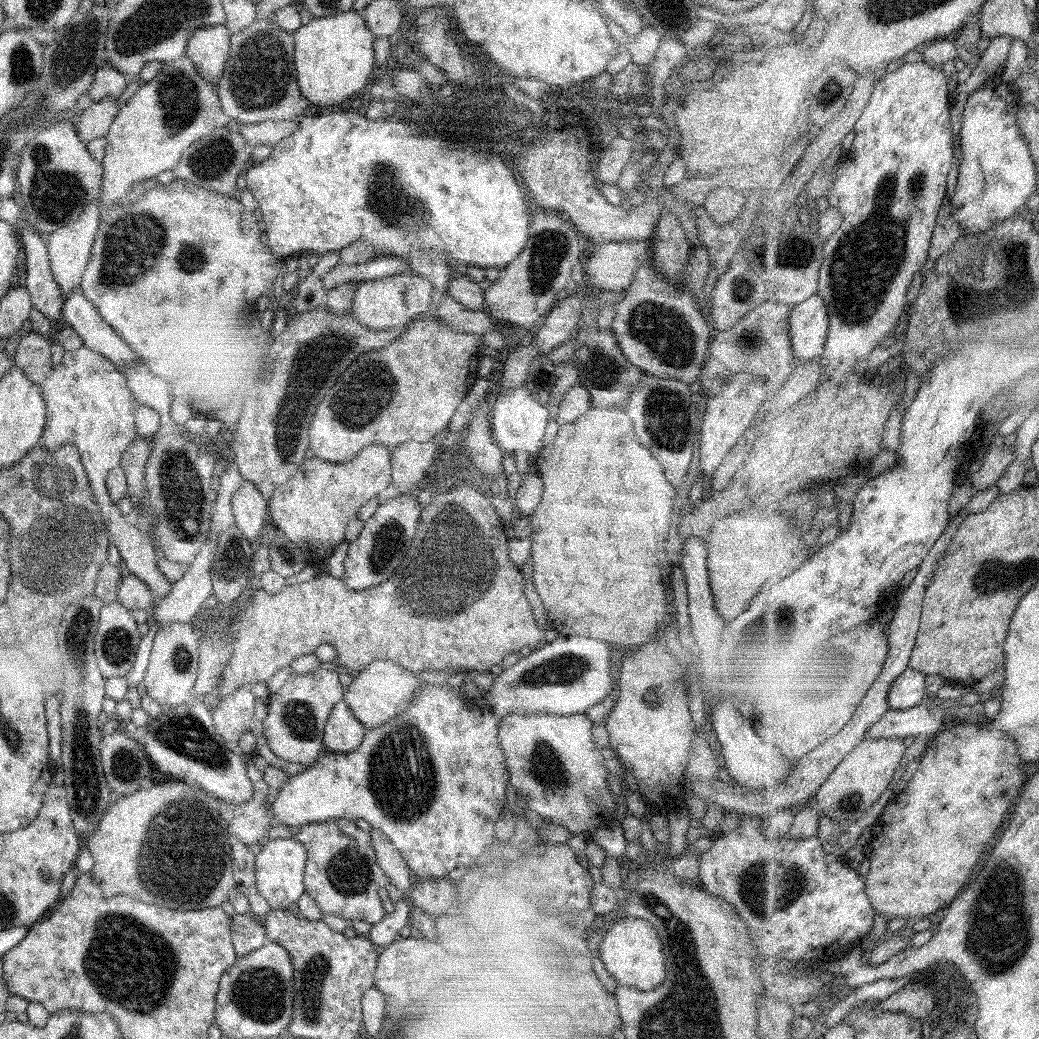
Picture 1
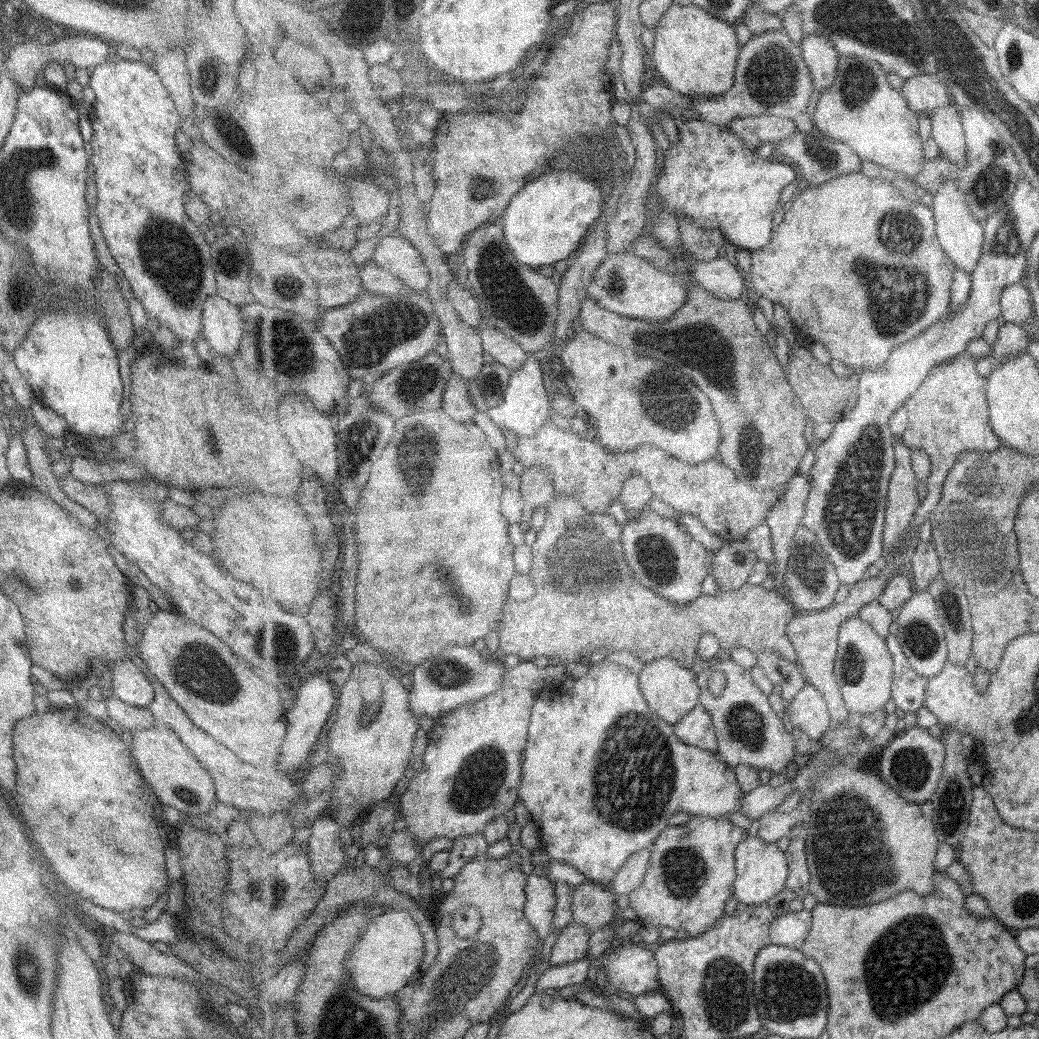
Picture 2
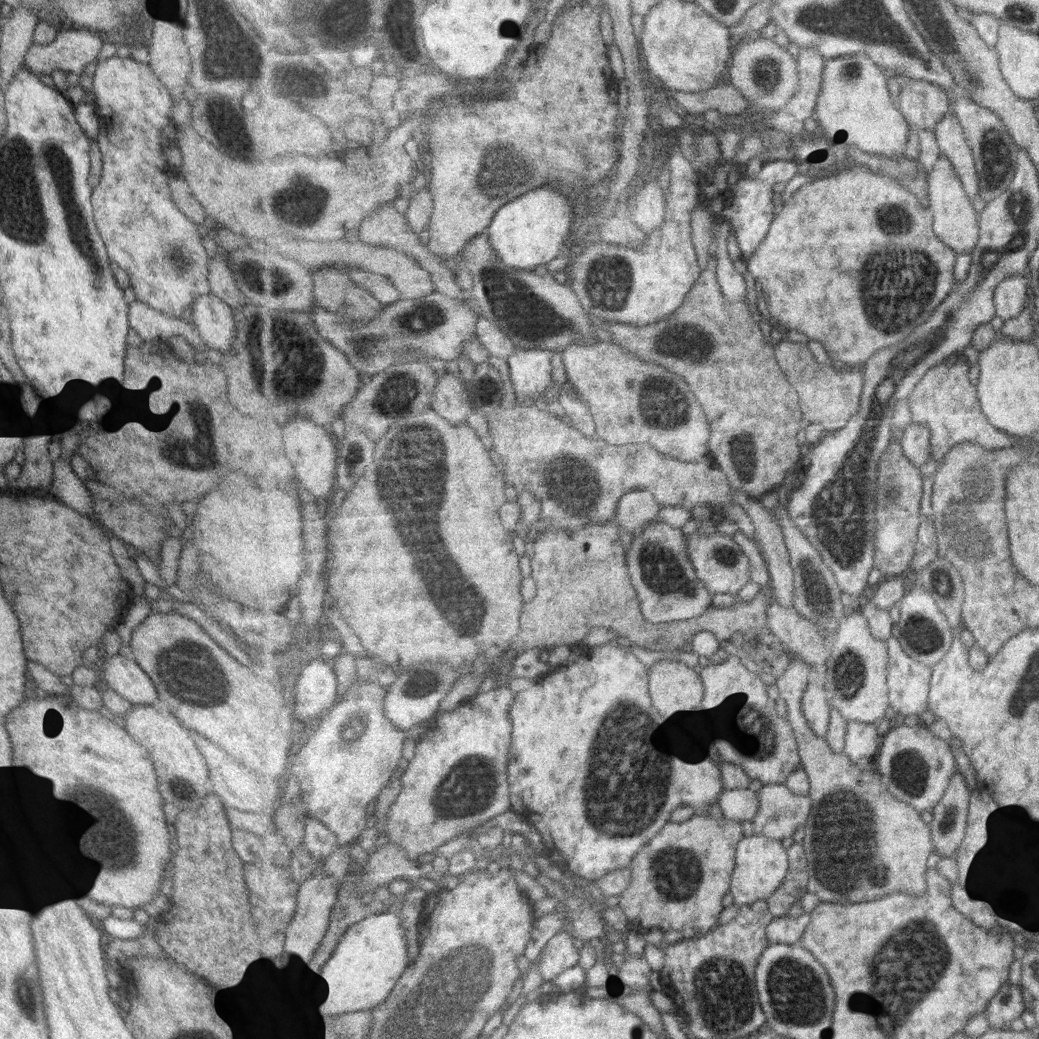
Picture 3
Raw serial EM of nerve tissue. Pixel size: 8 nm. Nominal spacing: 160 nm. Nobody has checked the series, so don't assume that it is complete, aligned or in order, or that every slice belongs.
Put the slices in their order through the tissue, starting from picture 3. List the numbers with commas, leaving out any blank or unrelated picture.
3, 2, 1

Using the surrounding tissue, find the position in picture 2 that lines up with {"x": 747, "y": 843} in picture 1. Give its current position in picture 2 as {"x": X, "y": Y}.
{"x": 291, "y": 843}

